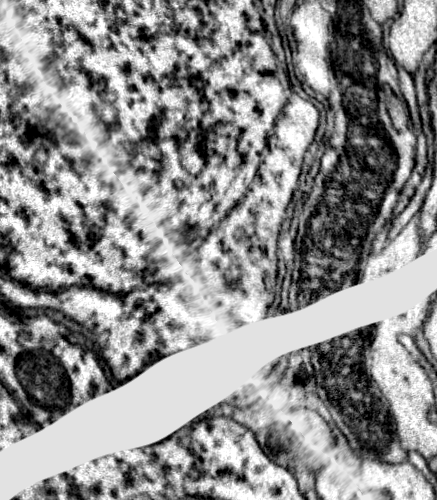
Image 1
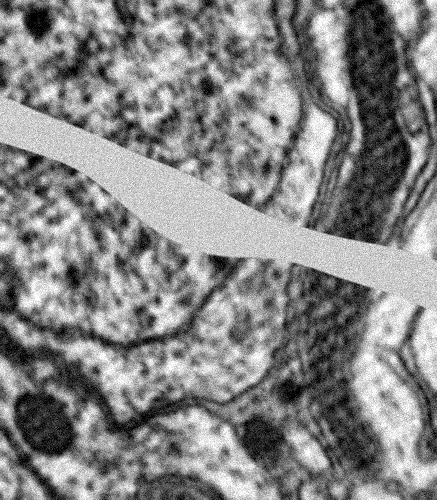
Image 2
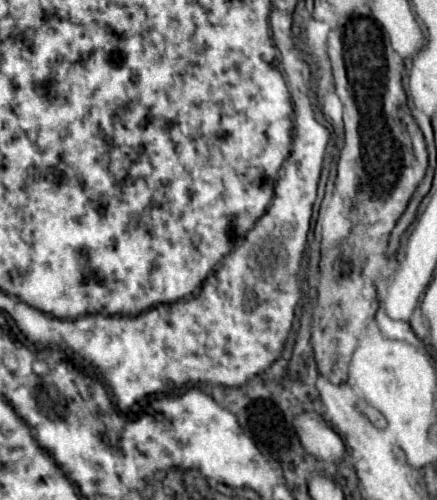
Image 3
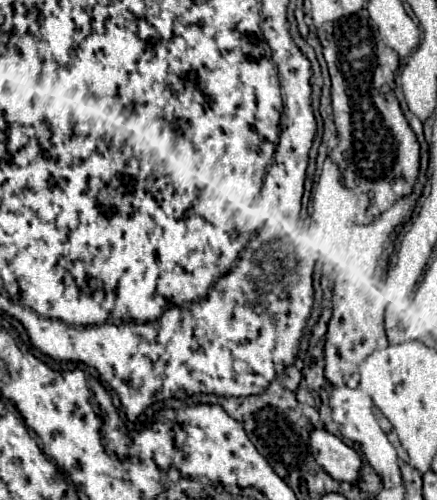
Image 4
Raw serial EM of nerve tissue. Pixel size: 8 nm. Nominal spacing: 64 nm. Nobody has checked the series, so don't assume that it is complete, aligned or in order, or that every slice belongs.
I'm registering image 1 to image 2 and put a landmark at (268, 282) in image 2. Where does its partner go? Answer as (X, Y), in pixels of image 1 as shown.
(260, 234)

